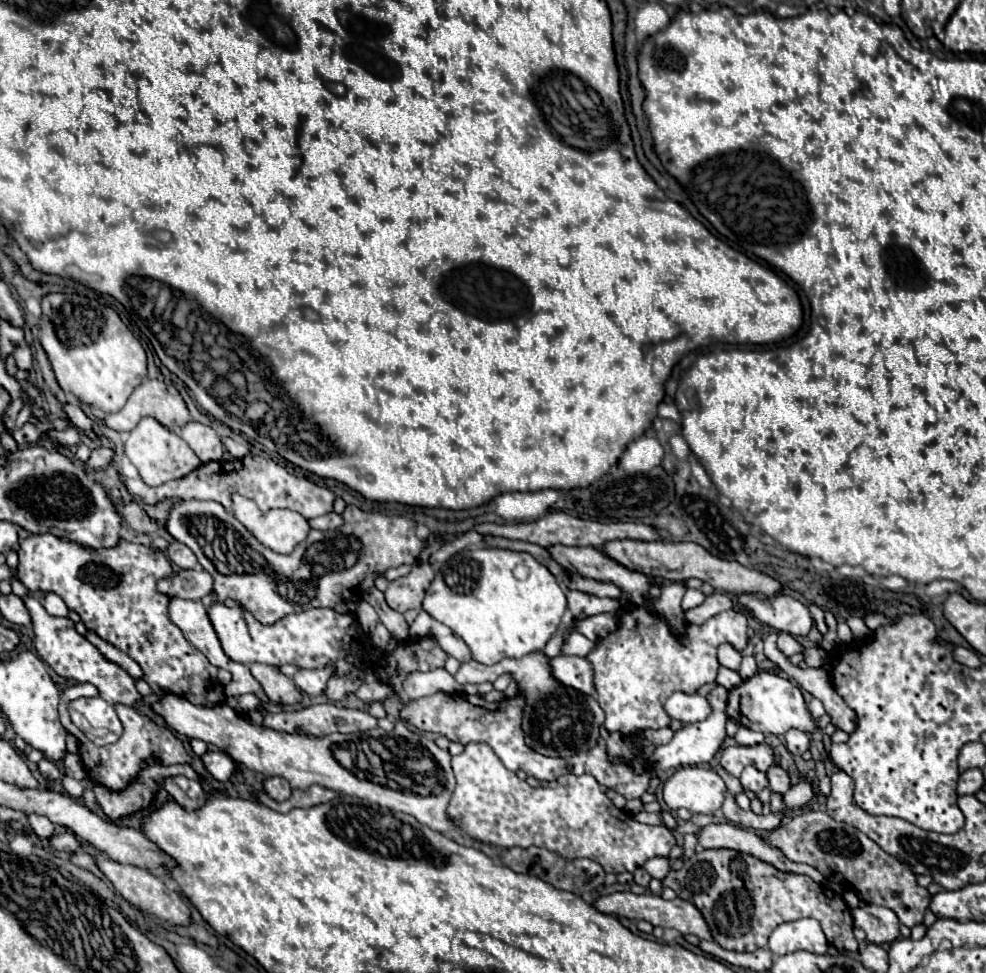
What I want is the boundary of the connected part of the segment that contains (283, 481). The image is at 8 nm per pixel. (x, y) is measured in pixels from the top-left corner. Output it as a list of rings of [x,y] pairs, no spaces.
[[[247,453],[243,459],[235,459],[235,461],[203,463],[203,465],[199,465],[199,469],[195,469],[187,477],[167,481],[161,487],[149,487],[141,479],[129,479],[123,473],[119,473],[119,477],[121,477],[123,485],[127,487],[127,491],[137,495],[147,505],[155,505],[155,503],[159,503],[163,499],[171,499],[171,497],[201,499],[201,501],[217,501],[229,513],[233,513],[231,493],[239,493],[243,497],[255,501],[261,511],[271,511],[271,509],[285,507],[285,509],[293,509],[293,511],[301,513],[307,519],[313,519],[313,517],[331,513],[333,511],[333,501],[335,501],[333,491],[329,491],[325,487],[319,487],[305,477],[295,477],[287,469],[277,465],[273,459],[265,459],[265,457],[259,457],[259,455],[253,455],[253,453]]]

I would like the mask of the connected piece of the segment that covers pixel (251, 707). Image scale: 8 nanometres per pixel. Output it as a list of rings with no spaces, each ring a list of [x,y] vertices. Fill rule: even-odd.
[[[241,695],[237,699],[237,707],[235,707],[237,713],[247,713],[247,711],[255,711],[255,709],[259,709],[259,699],[255,695]]]

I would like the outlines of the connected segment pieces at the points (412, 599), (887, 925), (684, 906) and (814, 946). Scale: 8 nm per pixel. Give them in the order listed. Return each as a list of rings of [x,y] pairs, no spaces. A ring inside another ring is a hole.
[[[429,561],[415,563],[409,575],[389,583],[385,591],[387,605],[399,613],[405,613],[407,609],[419,609],[423,603],[421,597],[425,597],[425,591],[429,589],[433,579],[435,579],[435,569]]]
[[[863,905],[851,909],[851,913],[855,925],[867,933],[871,943],[883,945],[899,937],[899,919],[891,909],[879,905]]]
[[[631,891],[627,893],[613,893],[613,895],[607,895],[607,897],[601,897],[599,901],[593,903],[601,913],[609,913],[609,915],[619,915],[619,917],[627,917],[627,919],[645,919],[649,921],[651,925],[655,927],[671,927],[671,929],[677,929],[679,933],[683,935],[697,935],[699,939],[713,939],[711,937],[711,929],[707,925],[707,921],[703,919],[703,915],[699,913],[699,909],[695,909],[695,905],[691,905],[689,901],[683,901],[683,899],[673,899],[673,901],[665,901],[663,897],[657,897],[657,895],[651,895],[651,893],[645,893],[645,895],[635,895]]]
[[[797,919],[779,925],[769,937],[769,949],[775,955],[787,955],[793,951],[811,951],[817,955],[825,955],[829,943],[821,931],[819,921],[815,919]]]

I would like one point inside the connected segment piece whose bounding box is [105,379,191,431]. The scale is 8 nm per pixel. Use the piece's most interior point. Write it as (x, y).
(152, 398)

